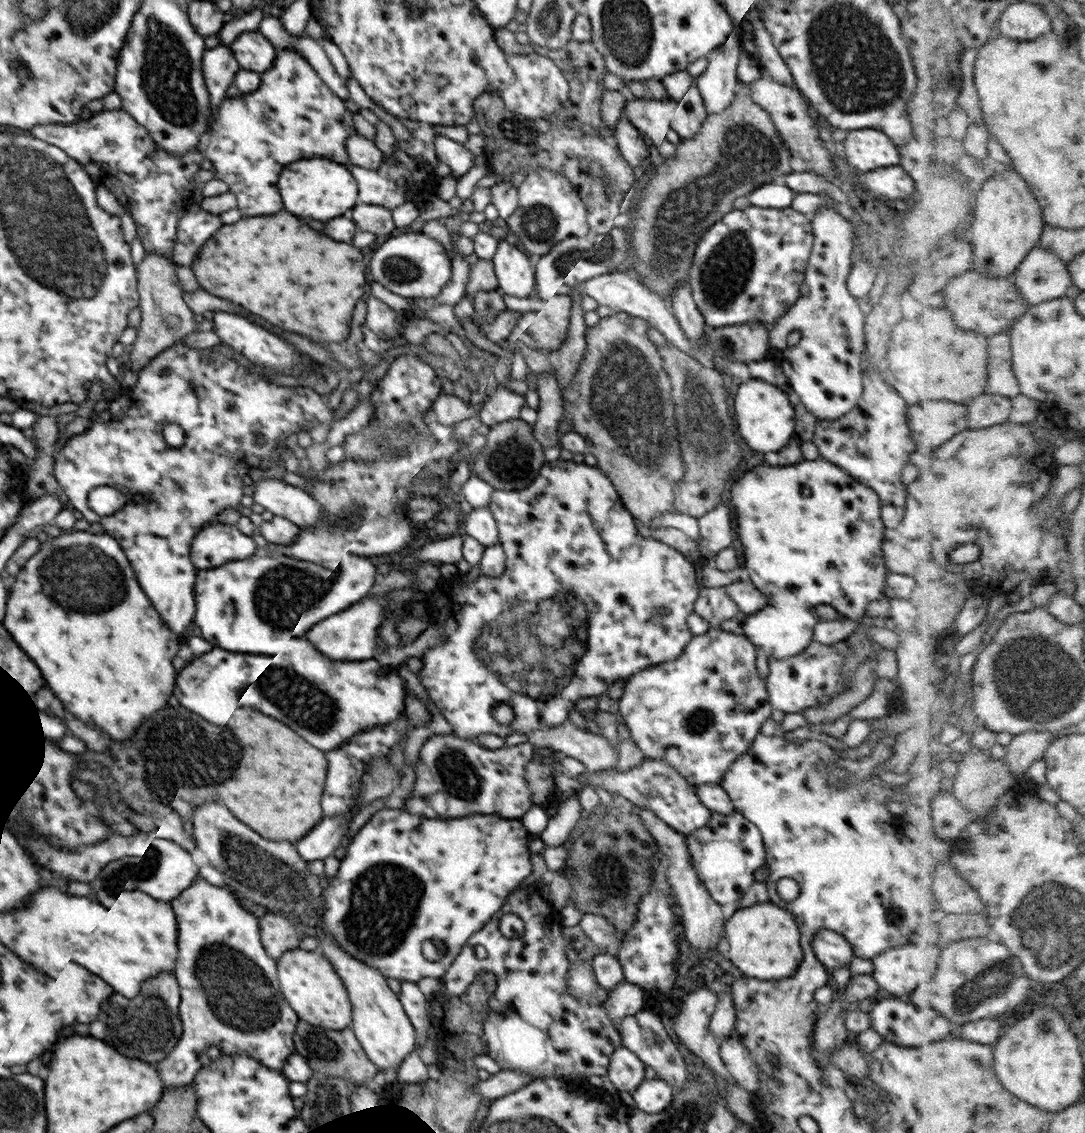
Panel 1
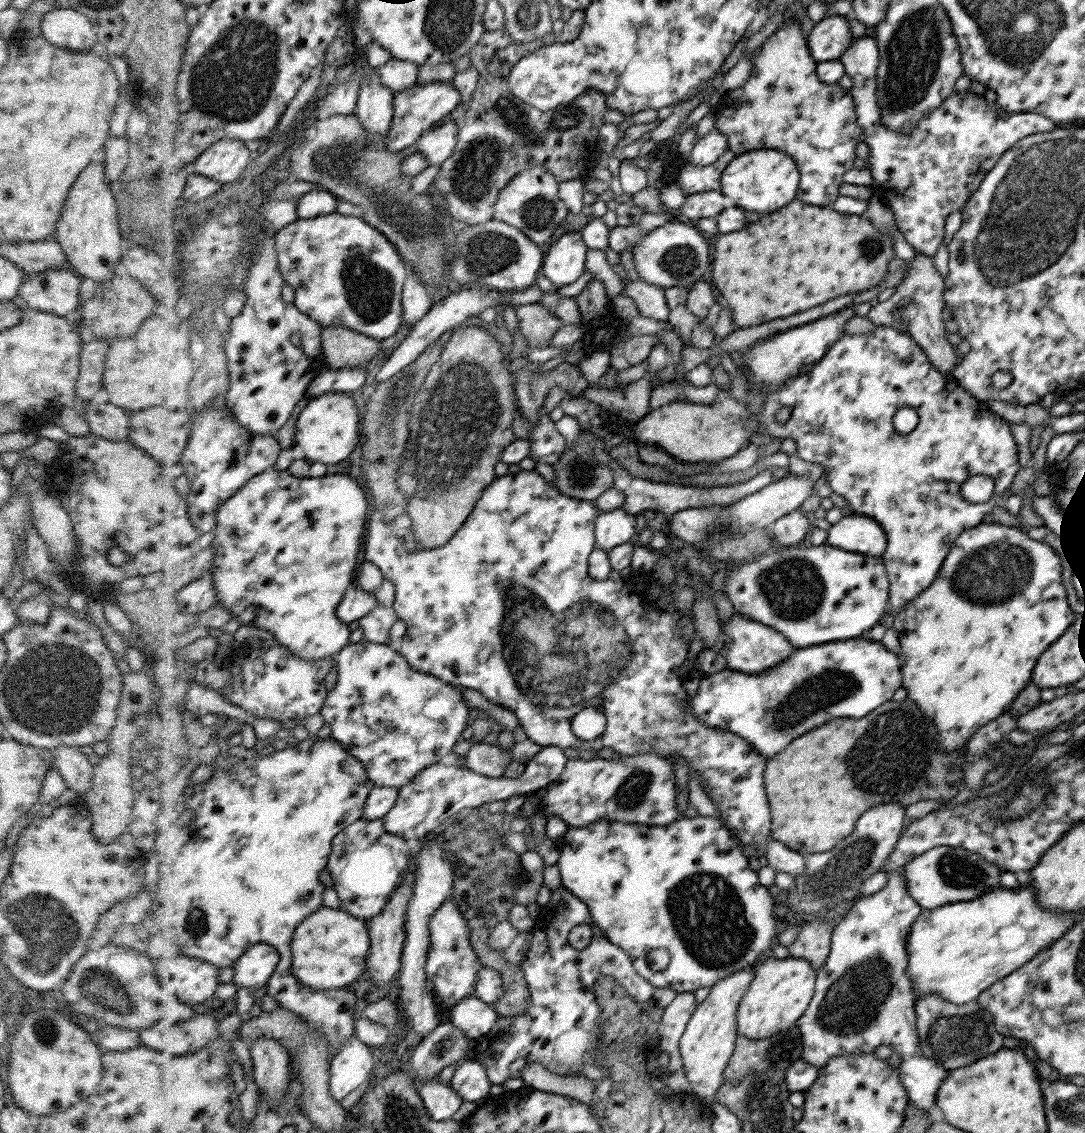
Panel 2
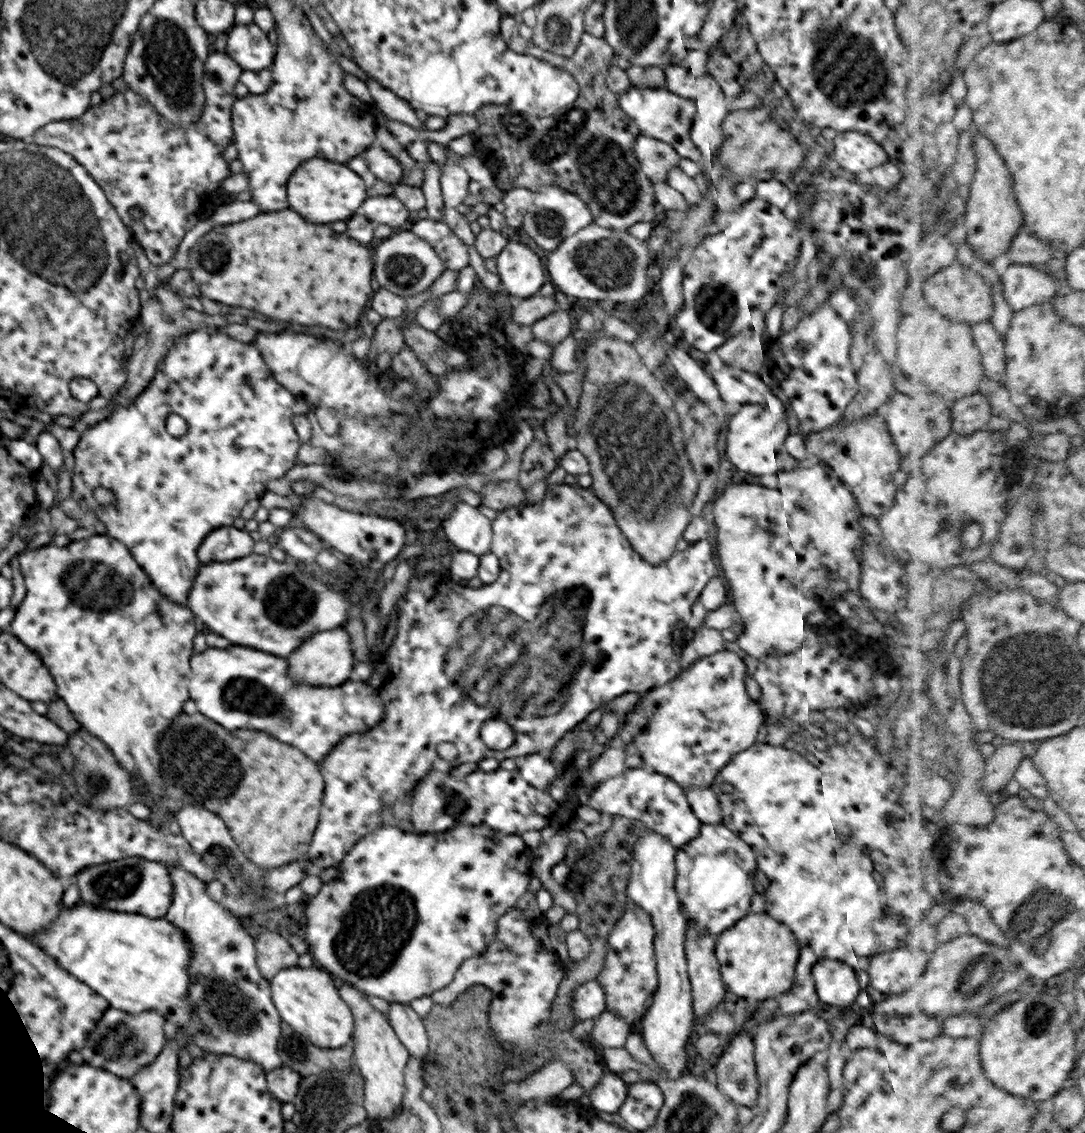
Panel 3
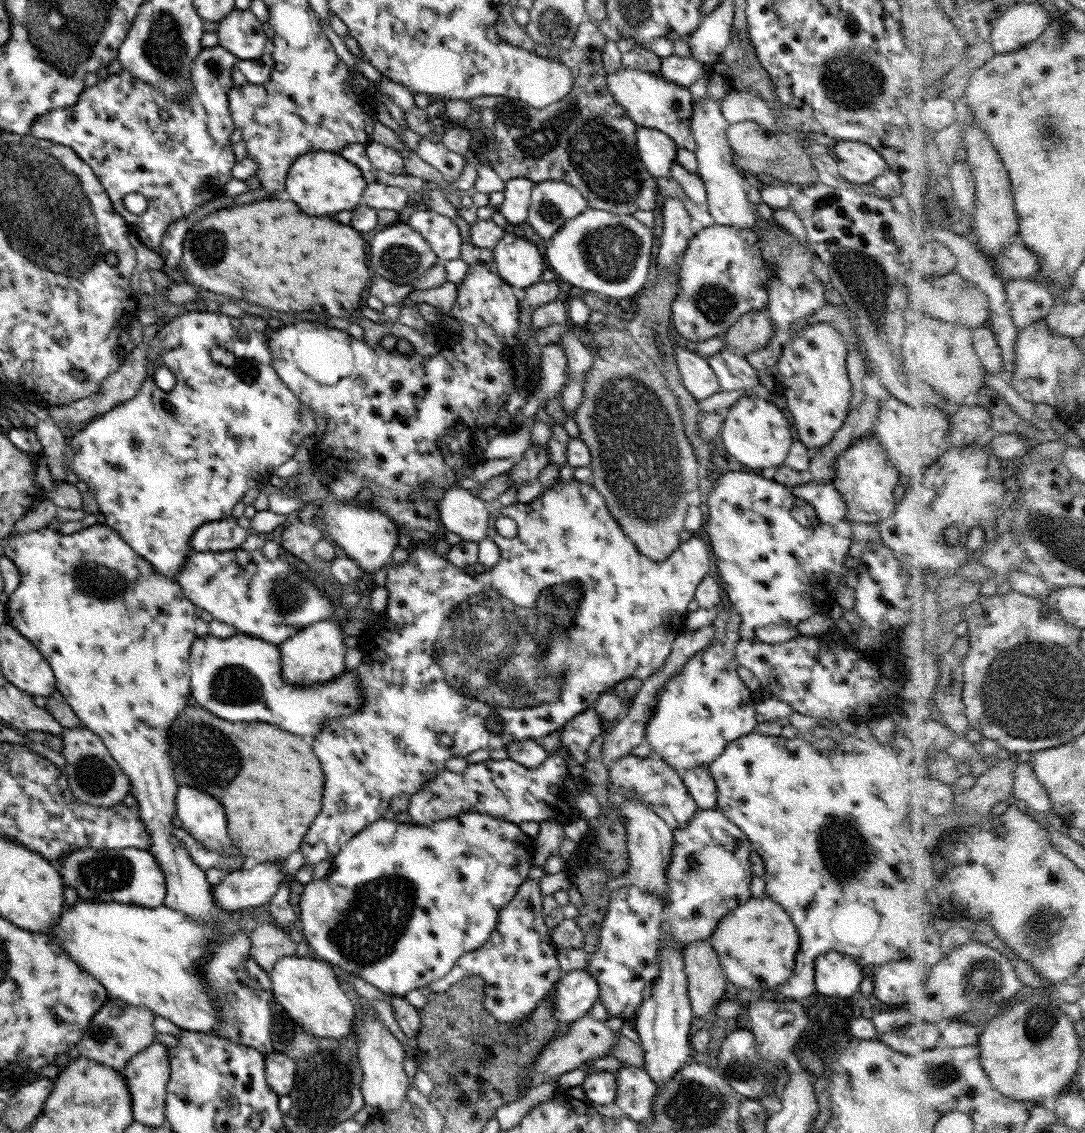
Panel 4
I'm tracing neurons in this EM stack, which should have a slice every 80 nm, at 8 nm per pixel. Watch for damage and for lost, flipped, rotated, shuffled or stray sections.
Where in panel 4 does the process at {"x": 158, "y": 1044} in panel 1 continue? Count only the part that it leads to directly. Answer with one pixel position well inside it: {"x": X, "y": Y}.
{"x": 118, "y": 1032}

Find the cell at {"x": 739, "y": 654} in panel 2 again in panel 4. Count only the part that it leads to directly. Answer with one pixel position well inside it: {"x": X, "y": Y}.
{"x": 315, "y": 657}

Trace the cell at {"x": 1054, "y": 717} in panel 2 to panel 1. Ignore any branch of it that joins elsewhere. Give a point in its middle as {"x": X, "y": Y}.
{"x": 52, "y": 729}

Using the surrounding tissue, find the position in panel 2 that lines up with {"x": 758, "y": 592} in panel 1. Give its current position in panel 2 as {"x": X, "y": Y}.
{"x": 333, "y": 602}

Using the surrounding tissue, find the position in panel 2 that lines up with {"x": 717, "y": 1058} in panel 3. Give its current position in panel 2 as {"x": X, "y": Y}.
{"x": 369, "y": 1048}

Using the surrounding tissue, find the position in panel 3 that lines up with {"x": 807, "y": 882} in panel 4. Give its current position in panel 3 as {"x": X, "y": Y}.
{"x": 809, "y": 892}

